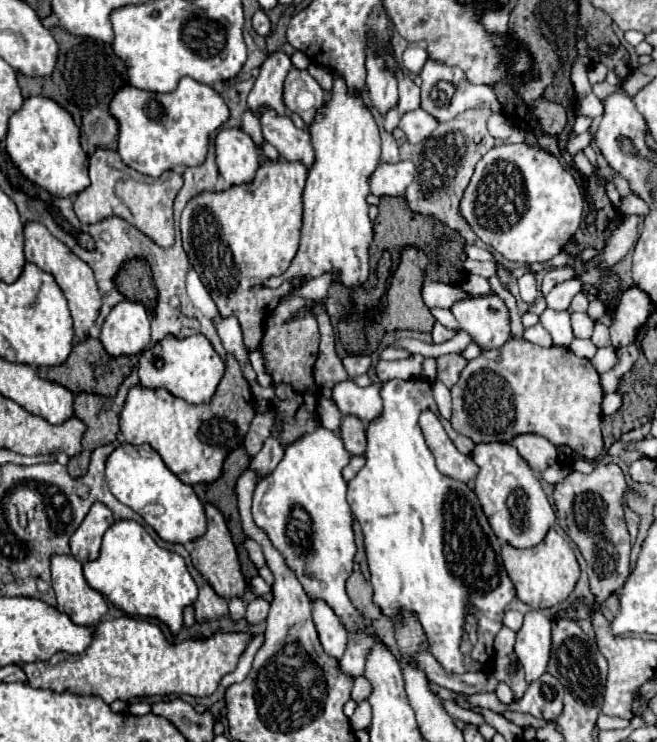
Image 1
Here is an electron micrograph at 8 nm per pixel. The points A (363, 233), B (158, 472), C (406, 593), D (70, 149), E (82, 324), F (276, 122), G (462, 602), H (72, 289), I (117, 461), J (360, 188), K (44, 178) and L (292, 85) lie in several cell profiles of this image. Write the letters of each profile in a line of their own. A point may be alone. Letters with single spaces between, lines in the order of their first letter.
A J
B I
C G
D K
E H
F
L

